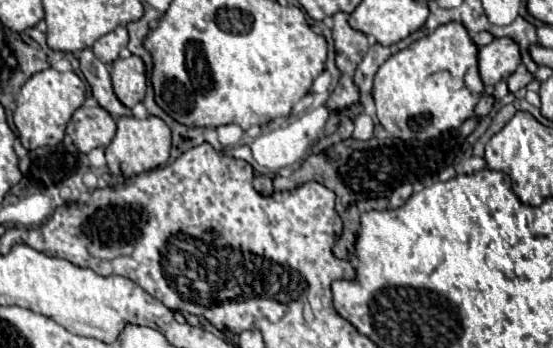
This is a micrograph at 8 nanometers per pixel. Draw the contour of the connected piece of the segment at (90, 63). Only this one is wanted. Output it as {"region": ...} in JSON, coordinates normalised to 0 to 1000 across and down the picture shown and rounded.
{"region":[[[150,141],[143,152],[143,175],[146,175],[146,204],[154,216],[154,227],[165,244],[168,279],[179,290],[179,302],[201,325],[204,342],[215,342],[222,330],[241,330],[233,307],[222,307],[222,296],[212,284],[204,250],[201,250],[201,221],[197,221],[197,198],[190,181],[183,181],[179,170],[172,170],[165,141]]]}

